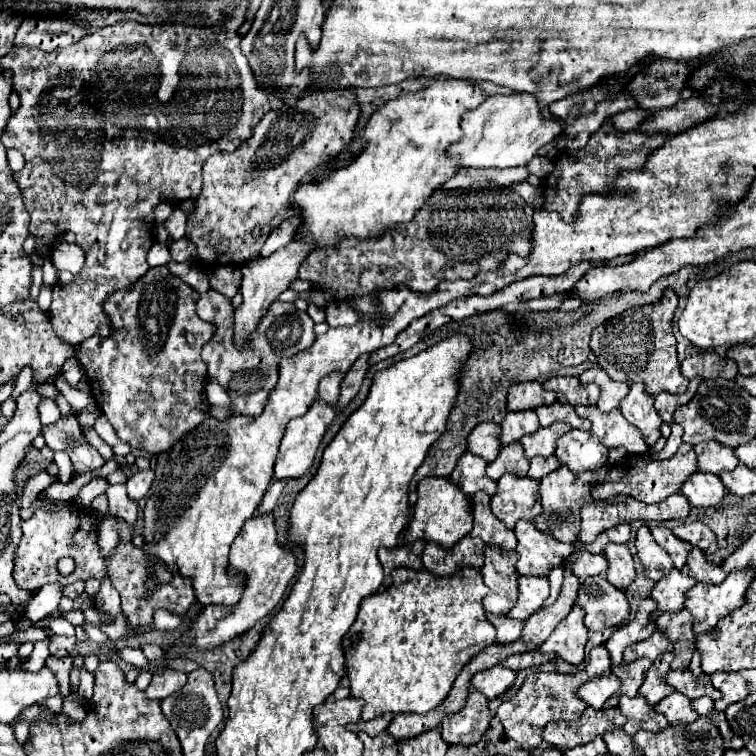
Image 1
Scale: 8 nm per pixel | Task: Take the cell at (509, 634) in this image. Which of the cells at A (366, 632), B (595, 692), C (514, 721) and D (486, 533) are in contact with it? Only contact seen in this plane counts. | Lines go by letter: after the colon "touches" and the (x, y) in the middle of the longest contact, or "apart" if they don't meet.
A: touches (493, 626)
B: apart
C: apart
D: apart

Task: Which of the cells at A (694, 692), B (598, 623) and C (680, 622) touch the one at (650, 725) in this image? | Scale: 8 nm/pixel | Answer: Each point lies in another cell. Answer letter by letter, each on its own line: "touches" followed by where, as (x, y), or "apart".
A: apart
B: apart
C: apart

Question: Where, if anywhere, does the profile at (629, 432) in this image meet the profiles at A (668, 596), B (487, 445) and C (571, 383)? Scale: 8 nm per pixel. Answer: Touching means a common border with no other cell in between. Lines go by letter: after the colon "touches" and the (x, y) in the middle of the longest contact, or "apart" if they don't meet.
A: apart
B: apart
C: touches (585, 404)

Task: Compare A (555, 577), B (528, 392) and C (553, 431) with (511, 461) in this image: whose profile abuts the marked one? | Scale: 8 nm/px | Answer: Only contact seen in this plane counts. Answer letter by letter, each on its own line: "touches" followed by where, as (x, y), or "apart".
A: apart
B: apart
C: touches (523, 451)

